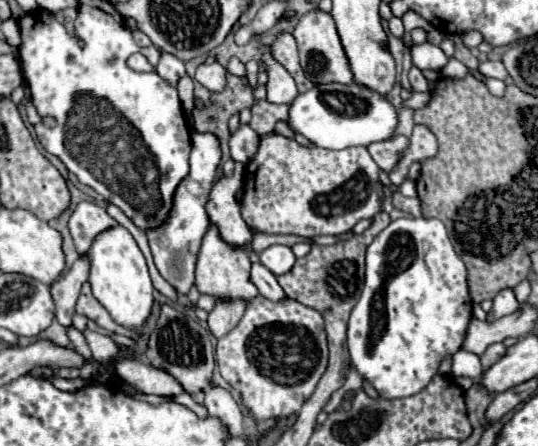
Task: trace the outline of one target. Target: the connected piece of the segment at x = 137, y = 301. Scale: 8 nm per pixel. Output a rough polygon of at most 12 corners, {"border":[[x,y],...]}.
{"border":[[122,226],[90,248],[94,298],[140,330],[152,312],[146,260]]}

